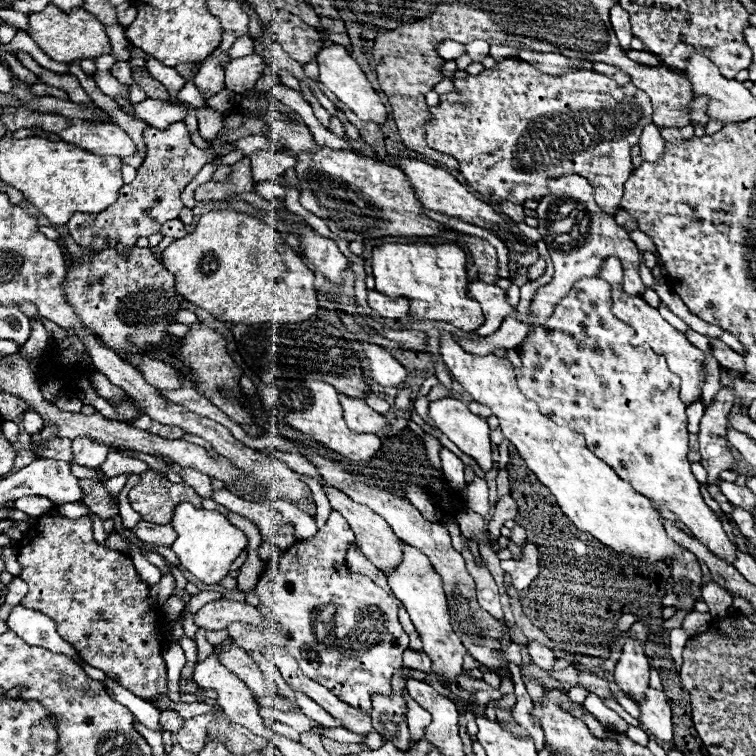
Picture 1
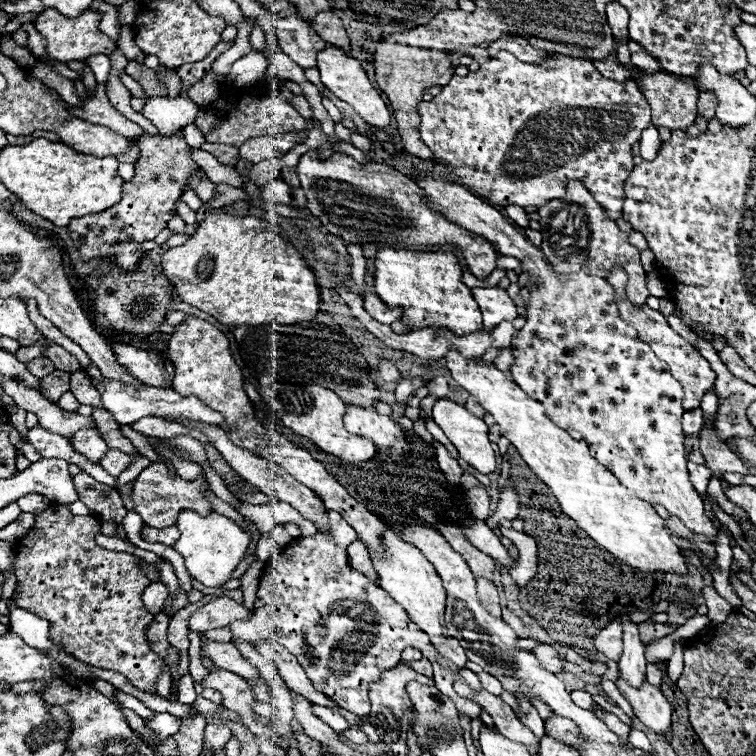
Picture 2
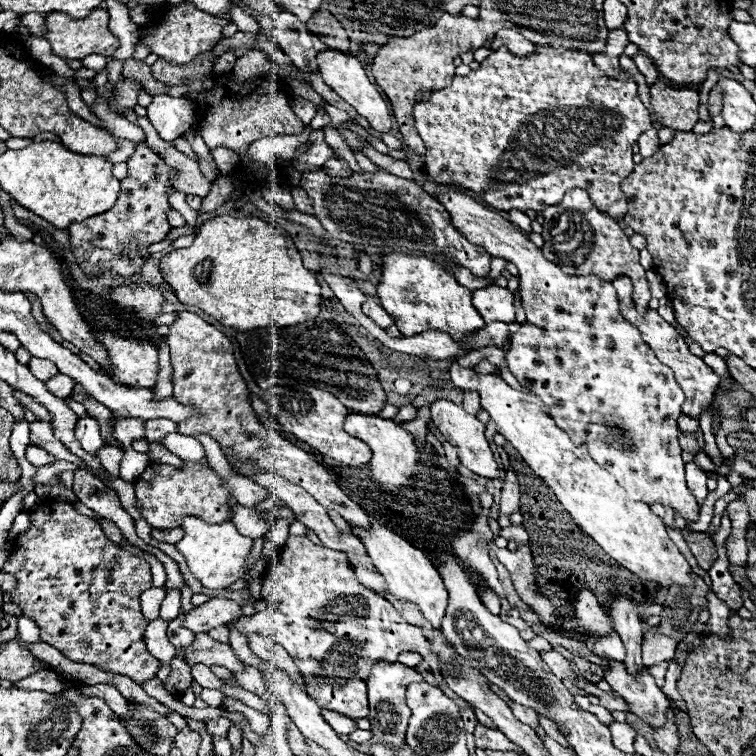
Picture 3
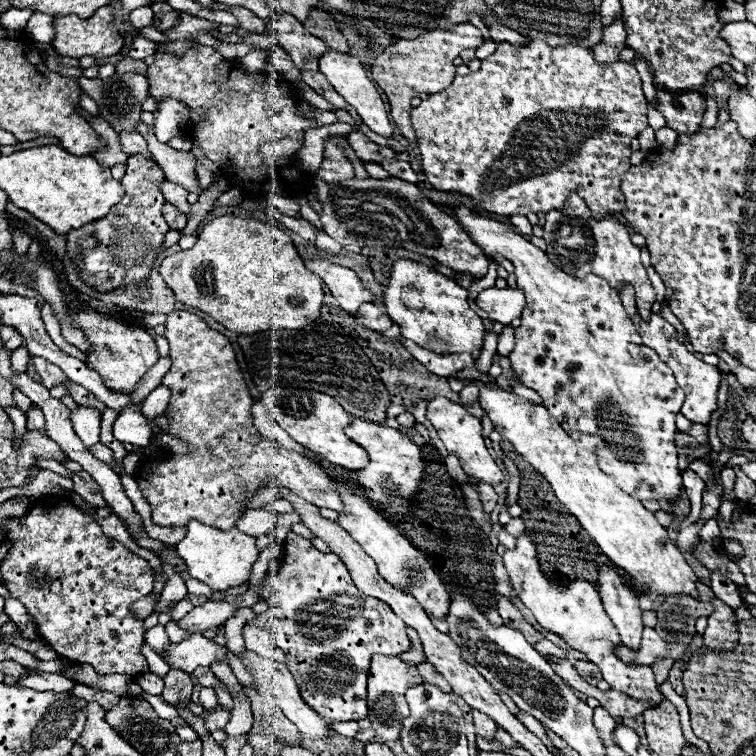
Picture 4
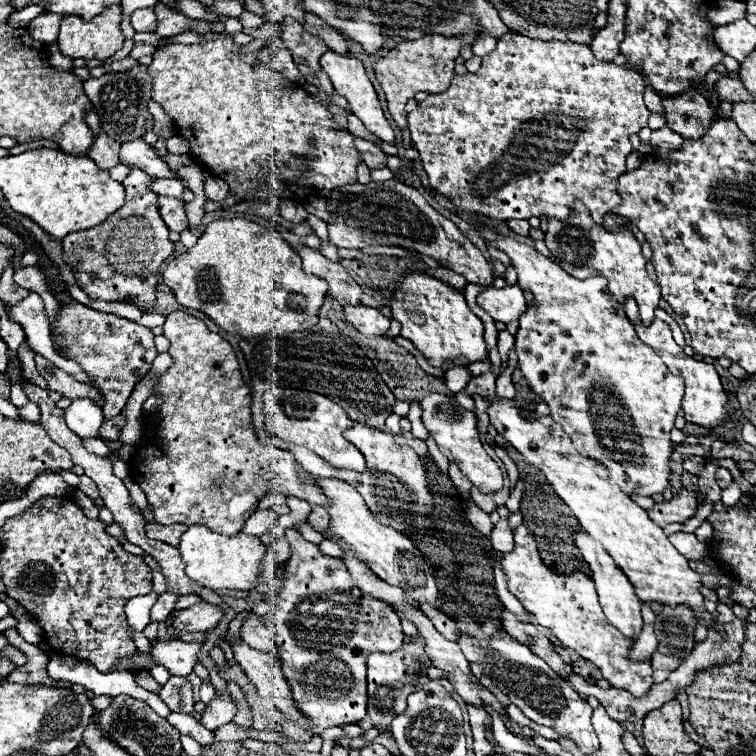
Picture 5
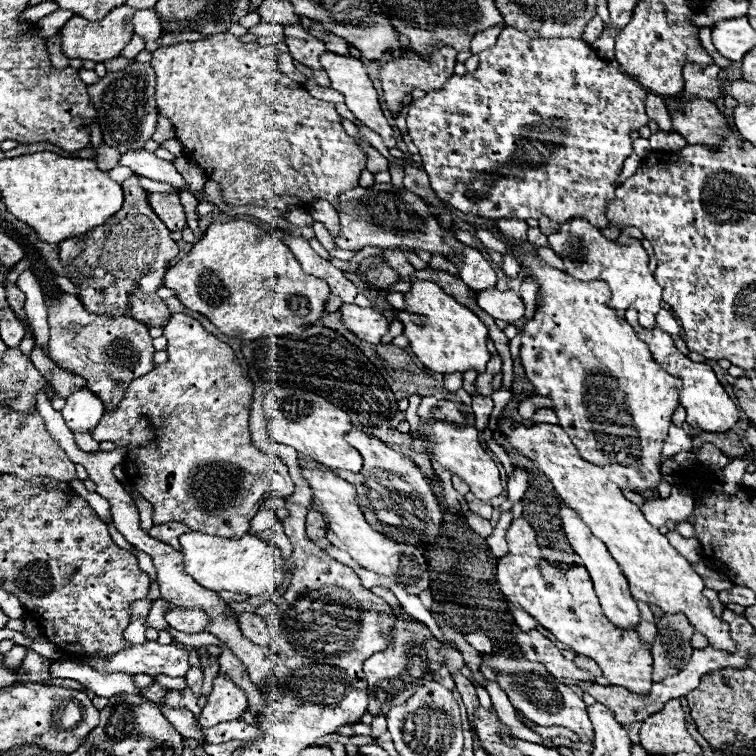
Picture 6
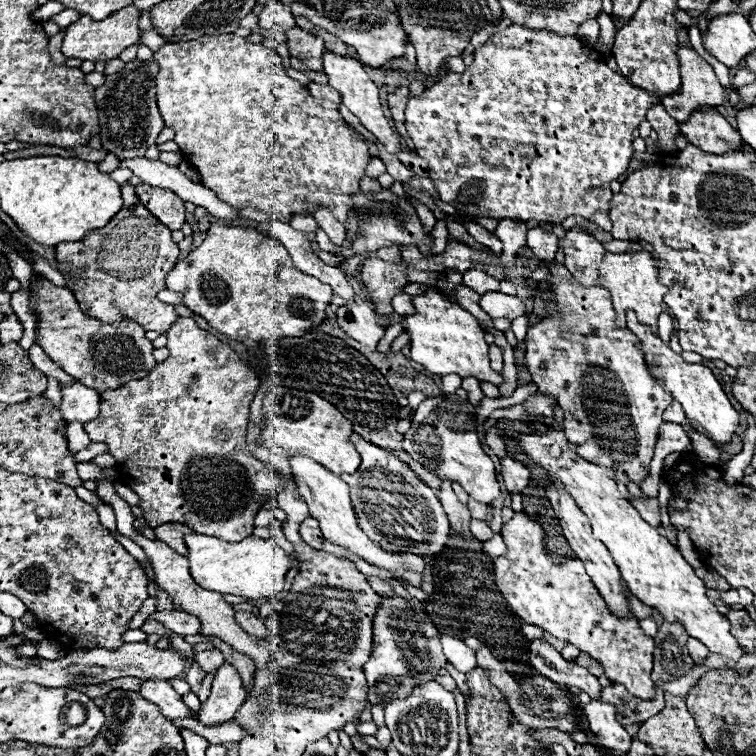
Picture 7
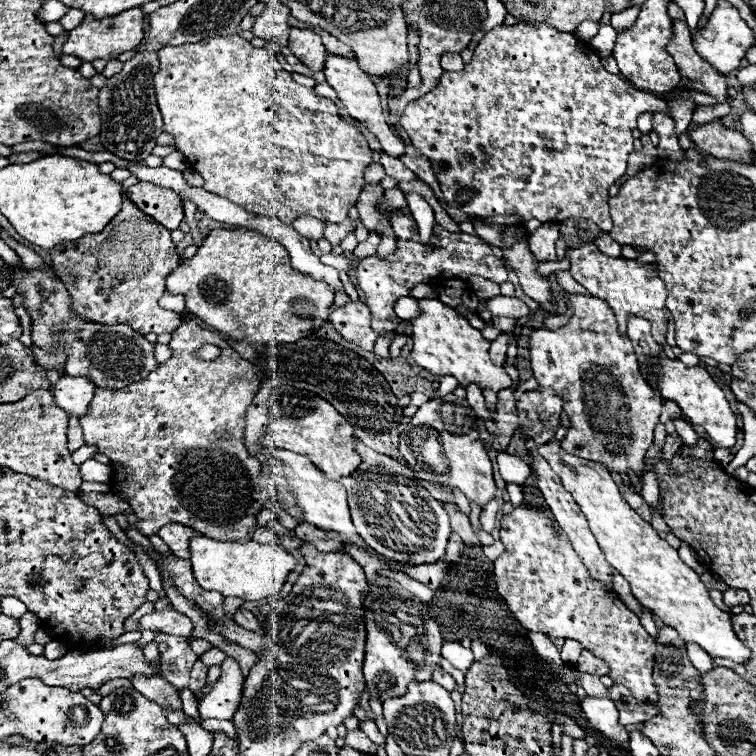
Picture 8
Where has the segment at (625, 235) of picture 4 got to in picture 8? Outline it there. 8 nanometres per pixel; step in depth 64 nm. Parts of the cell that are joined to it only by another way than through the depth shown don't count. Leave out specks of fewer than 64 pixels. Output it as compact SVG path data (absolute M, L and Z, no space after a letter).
M586 242L578 248L568 248L570 254L570 274L576 282L580 282L590 294L596 294L596 298L604 298L608 306L614 310L618 320L620 334L626 334L628 318L638 316L646 318L652 324L652 336L660 346L666 344L666 328L668 328L668 316L666 316L666 296L668 290L664 288L664 282L652 272L650 264L638 264L636 260L628 258L610 258L602 254L594 242Z

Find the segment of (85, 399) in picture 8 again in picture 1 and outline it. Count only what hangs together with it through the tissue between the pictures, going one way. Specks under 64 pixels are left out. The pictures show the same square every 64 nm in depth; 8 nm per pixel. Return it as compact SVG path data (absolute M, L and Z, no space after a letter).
M90 436L74 438L72 450L74 450L74 460L72 462L80 464L80 466L88 466L88 468L98 468L110 452L110 448L106 444L96 442Z

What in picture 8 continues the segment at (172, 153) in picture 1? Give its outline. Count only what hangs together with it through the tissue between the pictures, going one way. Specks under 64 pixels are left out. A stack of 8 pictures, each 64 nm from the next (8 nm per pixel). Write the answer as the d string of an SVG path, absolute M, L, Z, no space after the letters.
M124 198L124 208L112 222L98 234L86 234L74 242L60 242L50 250L52 268L56 276L64 282L70 294L72 312L86 322L94 324L128 324L142 336L146 334L162 334L172 332L180 326L182 316L178 312L168 312L158 306L158 300L166 292L166 276L180 266L180 254L170 240L170 230L160 226L156 220L148 218L142 210L132 206L128 198Z

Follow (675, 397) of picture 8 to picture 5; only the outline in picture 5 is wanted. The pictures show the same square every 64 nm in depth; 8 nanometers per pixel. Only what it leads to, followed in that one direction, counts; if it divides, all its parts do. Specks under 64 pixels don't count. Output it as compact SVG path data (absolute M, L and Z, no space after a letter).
M632 298L626 300L624 304L624 310L626 310L626 316L628 320L634 324L636 332L638 332L638 338L652 346L656 350L656 354L662 358L662 362L668 366L668 370L672 370L672 374L676 376L682 376L684 378L684 386L686 386L686 392L684 392L684 400L682 400L682 410L684 410L684 418L686 422L690 424L698 424L698 426L704 426L704 428L716 428L720 426L728 416L734 416L734 406L728 402L726 398L726 392L720 384L720 376L716 372L716 368L712 364L706 364L706 362L698 362L694 360L692 356L686 356L684 350L674 342L672 338L672 332L668 328L666 322L662 320L654 320L654 326L644 326L638 318L638 306Z

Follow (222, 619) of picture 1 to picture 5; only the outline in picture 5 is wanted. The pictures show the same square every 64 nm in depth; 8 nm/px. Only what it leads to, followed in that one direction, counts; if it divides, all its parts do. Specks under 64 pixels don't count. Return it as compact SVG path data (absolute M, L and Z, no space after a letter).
M194 604L172 618L172 626L184 632L206 632L222 620L222 610L214 604Z

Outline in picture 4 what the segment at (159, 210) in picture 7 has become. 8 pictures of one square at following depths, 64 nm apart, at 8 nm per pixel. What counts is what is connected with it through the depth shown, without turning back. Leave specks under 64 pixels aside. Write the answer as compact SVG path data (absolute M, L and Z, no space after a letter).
M170 202L164 204L162 214L164 214L170 230L182 230L182 228L186 226L186 214L180 212L180 210L178 210L174 204L170 204Z

